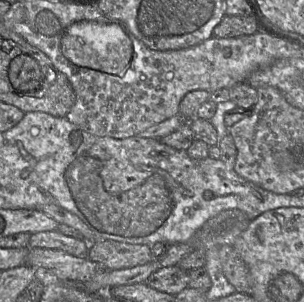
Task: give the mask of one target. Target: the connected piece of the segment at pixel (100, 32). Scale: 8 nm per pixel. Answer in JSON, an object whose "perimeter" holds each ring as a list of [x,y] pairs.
{"perimeter":[[[75,22],[65,32],[60,47],[63,55],[75,65],[111,75],[125,73],[133,58],[133,45],[119,22]]]}

